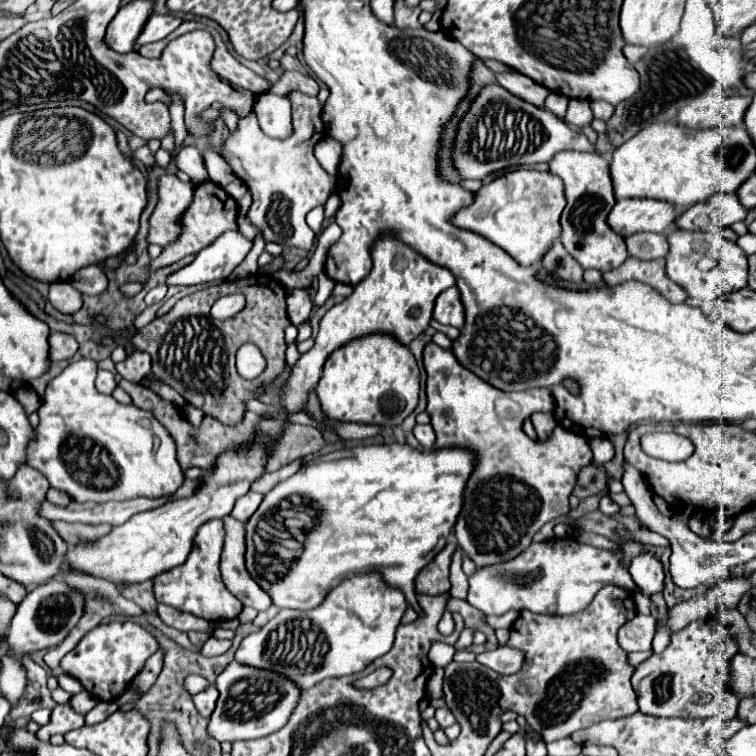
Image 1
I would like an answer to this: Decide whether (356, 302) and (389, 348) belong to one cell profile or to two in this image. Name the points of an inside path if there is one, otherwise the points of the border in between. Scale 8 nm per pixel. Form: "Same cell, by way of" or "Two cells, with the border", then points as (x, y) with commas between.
Two cells, with the border (329, 358), (338, 348), (348, 345), (348, 342), (353, 342), (358, 338), (372, 334), (392, 335), (392, 338), (408, 347)

